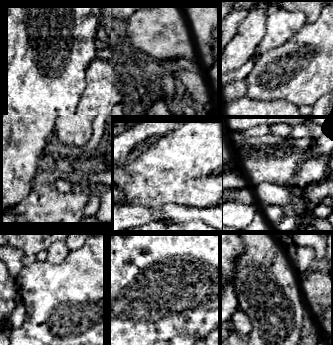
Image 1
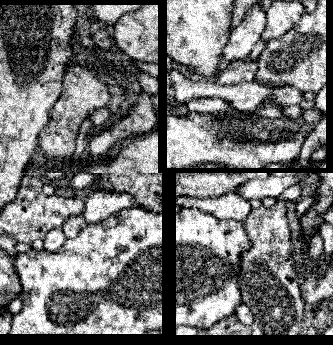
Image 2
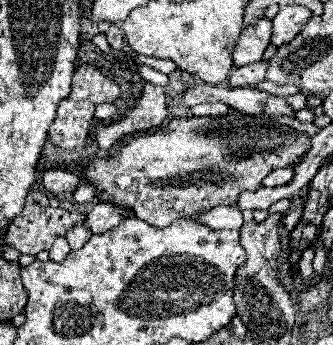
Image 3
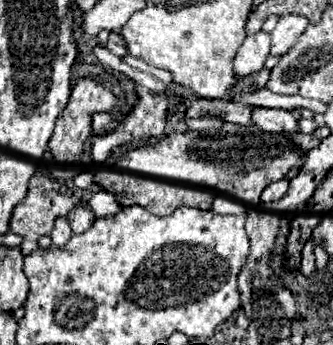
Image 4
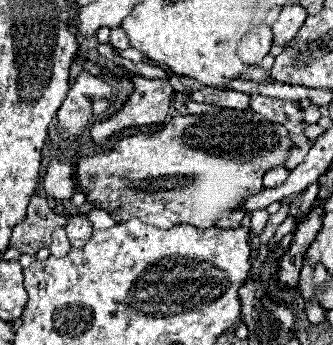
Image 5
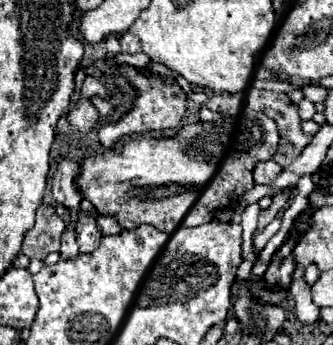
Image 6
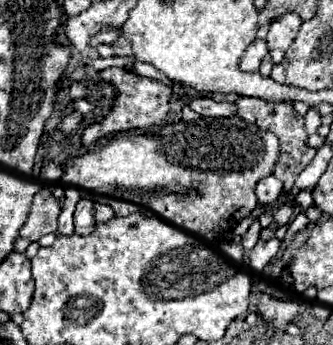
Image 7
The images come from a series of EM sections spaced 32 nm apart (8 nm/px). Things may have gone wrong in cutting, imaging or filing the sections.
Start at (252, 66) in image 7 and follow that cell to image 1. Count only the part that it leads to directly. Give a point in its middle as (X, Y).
(240, 51)

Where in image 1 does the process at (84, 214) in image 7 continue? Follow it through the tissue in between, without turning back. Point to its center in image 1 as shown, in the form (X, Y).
(77, 239)

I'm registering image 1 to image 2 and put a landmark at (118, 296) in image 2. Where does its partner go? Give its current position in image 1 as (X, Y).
(127, 309)

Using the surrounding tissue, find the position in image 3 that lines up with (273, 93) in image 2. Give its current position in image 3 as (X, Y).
(280, 98)

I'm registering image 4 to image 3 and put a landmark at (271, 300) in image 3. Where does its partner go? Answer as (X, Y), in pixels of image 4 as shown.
(273, 289)

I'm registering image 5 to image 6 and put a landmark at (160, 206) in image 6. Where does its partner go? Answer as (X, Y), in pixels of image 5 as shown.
(151, 201)

